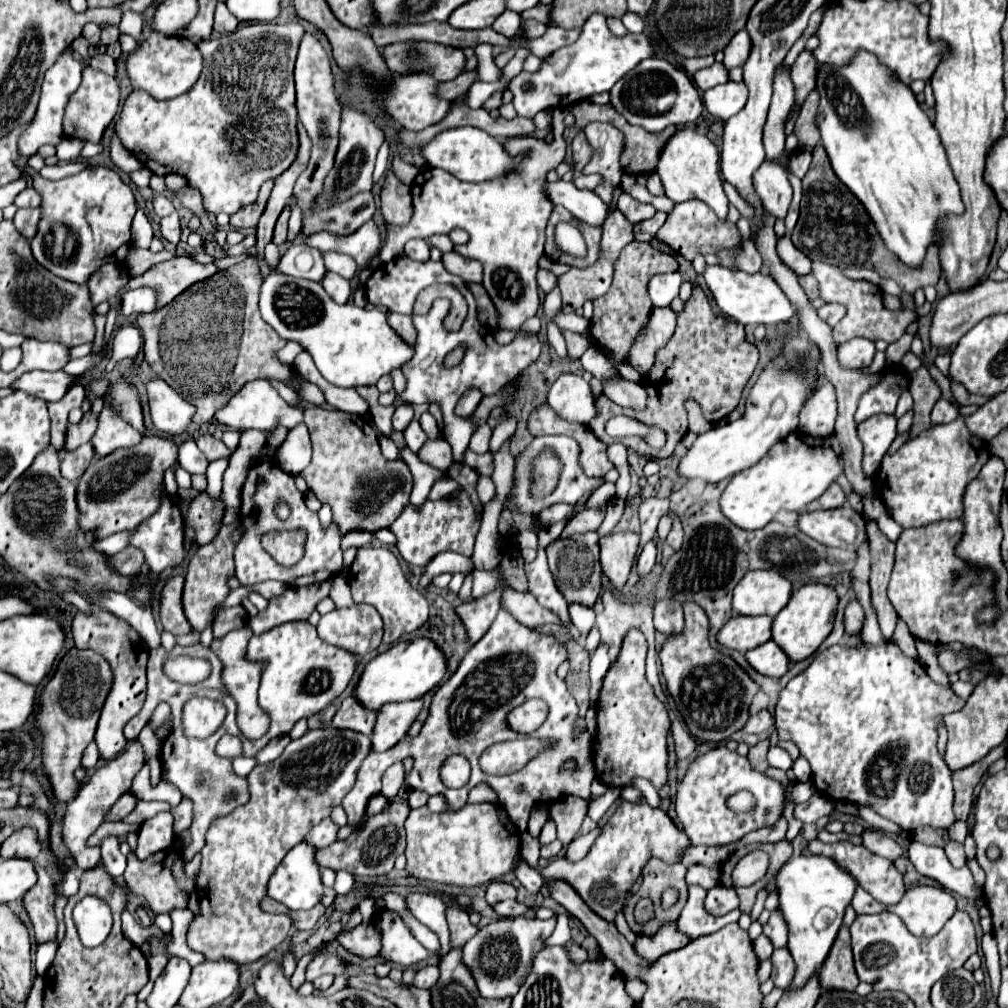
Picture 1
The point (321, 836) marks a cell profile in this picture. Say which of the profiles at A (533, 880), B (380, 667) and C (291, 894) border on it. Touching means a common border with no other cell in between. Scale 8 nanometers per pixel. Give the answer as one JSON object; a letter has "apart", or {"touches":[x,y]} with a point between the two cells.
{"A":"apart","B":"apart","C":{"touches":[311,843]}}

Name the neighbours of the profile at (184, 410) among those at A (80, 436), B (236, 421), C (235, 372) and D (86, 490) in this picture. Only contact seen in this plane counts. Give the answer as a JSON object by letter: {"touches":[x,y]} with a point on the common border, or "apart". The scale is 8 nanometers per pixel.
{"A":"apart","B":"apart","C":{"touches":[180,397]},"D":{"touches":[168,437]}}

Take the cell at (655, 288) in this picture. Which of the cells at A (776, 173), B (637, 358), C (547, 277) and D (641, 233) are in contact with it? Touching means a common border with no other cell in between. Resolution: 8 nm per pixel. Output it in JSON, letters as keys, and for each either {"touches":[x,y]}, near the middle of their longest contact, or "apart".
{"A":"apart","B":{"touches":[660,306]},"C":"apart","D":"apart"}

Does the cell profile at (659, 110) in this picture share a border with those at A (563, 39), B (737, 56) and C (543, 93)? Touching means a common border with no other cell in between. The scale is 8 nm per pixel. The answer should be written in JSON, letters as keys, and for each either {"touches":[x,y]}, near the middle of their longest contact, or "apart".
{"A":"apart","B":"apart","C":{"touches":[629,71]}}

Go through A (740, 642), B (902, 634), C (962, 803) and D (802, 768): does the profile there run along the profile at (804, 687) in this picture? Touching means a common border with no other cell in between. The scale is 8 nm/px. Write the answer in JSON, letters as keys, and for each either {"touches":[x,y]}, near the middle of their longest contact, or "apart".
{"A":"apart","B":{"touches":[902,651]},"C":{"touches":[953,796]},"D":{"touches":[809,764]}}

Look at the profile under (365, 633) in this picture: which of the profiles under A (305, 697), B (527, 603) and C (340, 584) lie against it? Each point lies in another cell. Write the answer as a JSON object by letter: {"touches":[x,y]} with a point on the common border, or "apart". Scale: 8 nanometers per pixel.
{"A":{"touches":[336,644]},"B":"apart","C":{"touches":[344,606]}}

